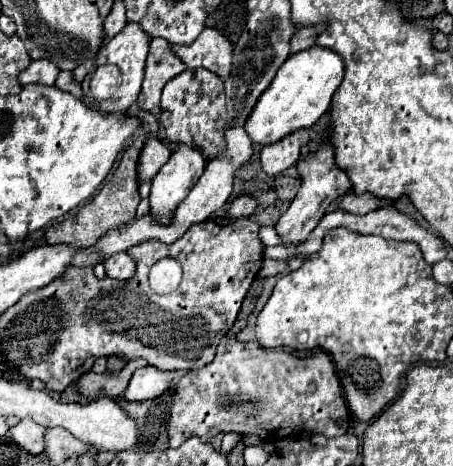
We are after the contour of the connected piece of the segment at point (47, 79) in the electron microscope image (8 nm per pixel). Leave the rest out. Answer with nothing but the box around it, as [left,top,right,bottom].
[18,61,58,85]

